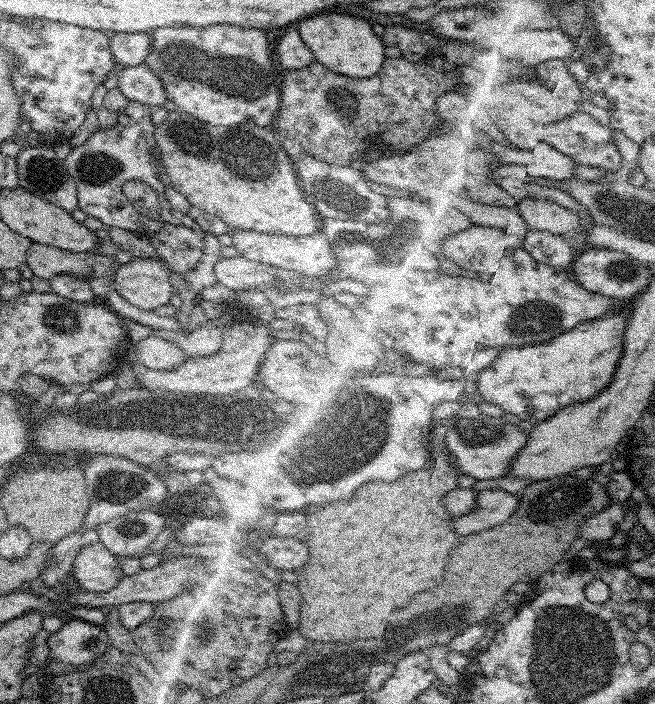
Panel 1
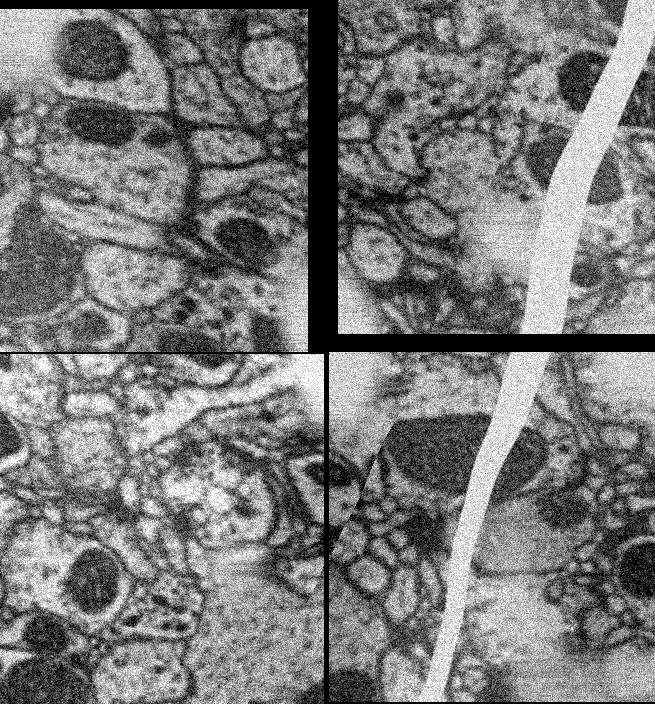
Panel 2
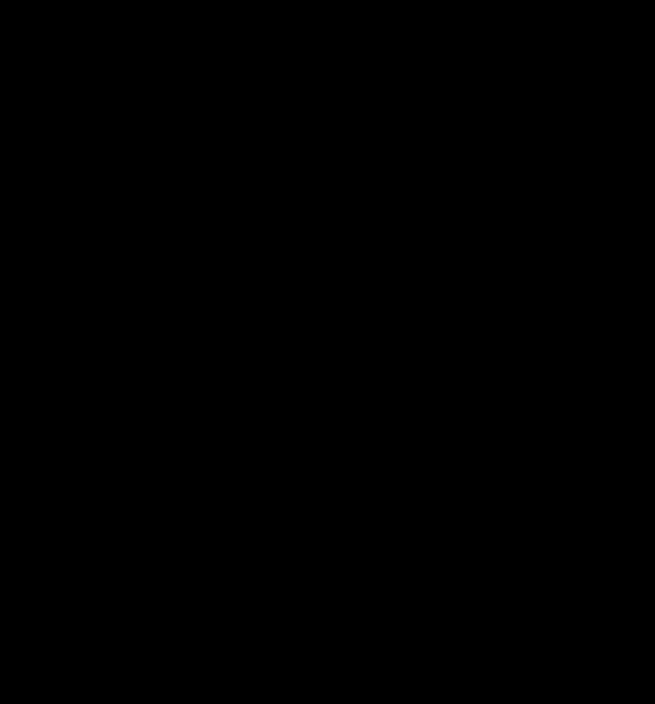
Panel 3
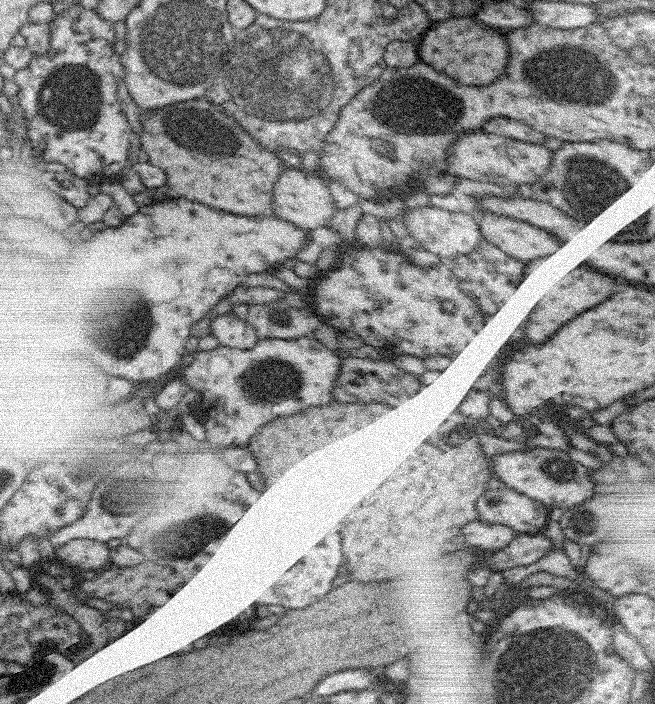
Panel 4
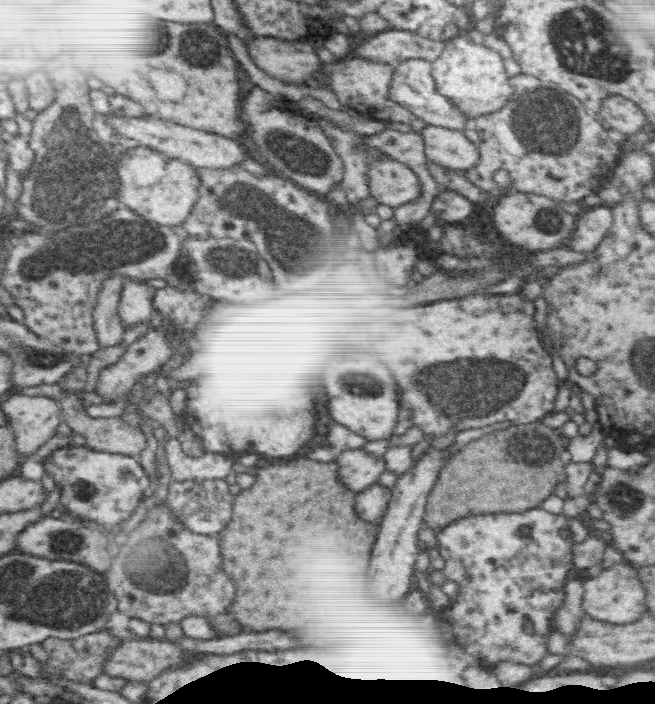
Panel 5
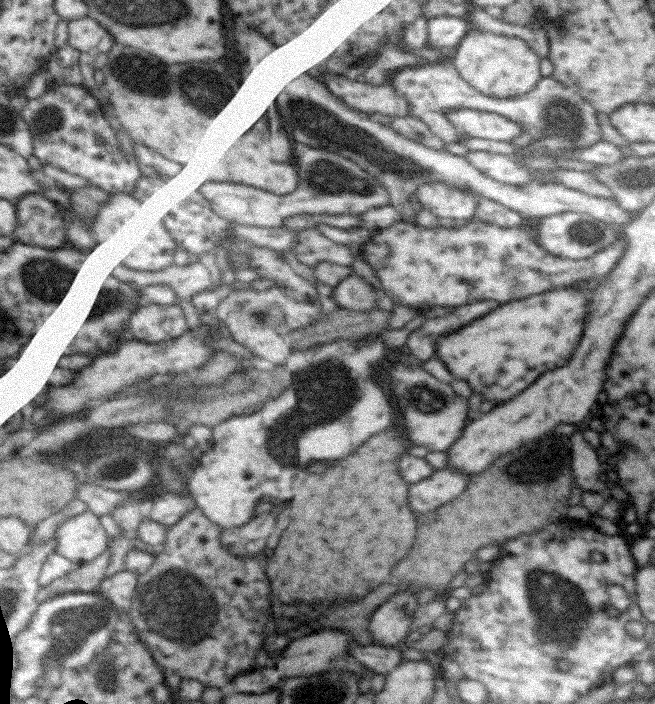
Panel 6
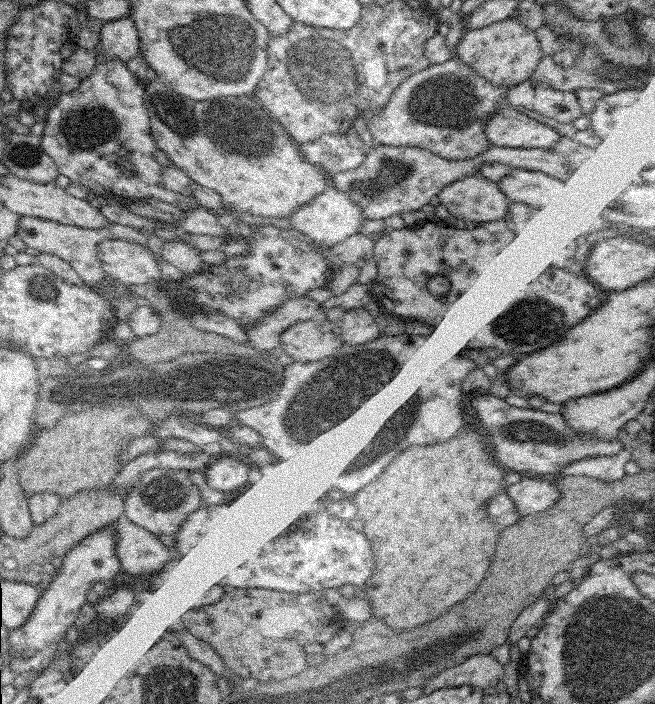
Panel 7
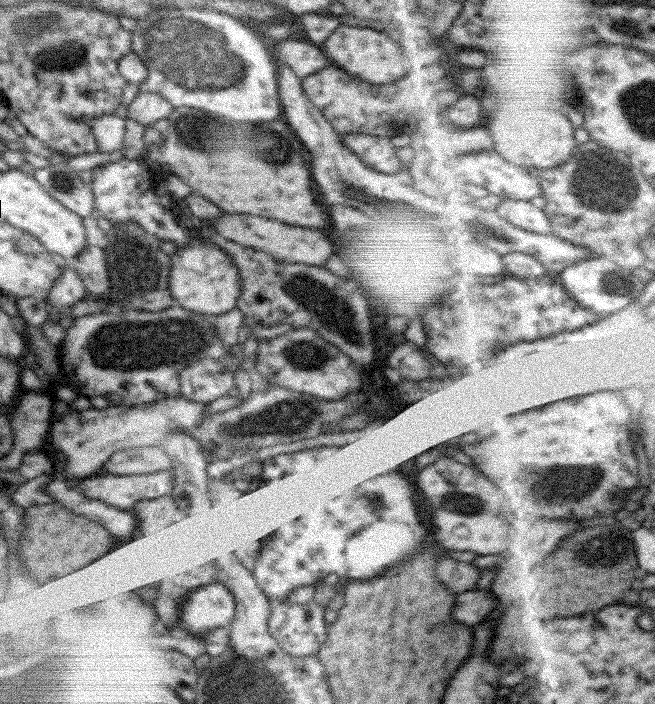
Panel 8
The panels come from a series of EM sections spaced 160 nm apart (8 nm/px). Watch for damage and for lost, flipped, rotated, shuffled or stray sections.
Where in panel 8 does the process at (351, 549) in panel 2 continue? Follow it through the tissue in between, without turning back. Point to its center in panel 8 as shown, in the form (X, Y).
(461, 577)

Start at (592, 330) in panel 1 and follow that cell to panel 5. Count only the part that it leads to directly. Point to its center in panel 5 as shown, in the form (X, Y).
(473, 361)

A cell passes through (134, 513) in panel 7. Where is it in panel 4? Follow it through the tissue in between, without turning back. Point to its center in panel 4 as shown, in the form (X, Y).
(130, 493)

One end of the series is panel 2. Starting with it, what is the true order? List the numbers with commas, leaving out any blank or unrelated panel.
2, 5, 8, 6, 1, 7, 4

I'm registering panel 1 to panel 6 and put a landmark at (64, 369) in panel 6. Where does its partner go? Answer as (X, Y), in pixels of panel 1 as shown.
(71, 399)

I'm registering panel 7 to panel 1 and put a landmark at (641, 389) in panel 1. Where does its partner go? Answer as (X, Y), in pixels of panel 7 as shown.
(654, 376)

